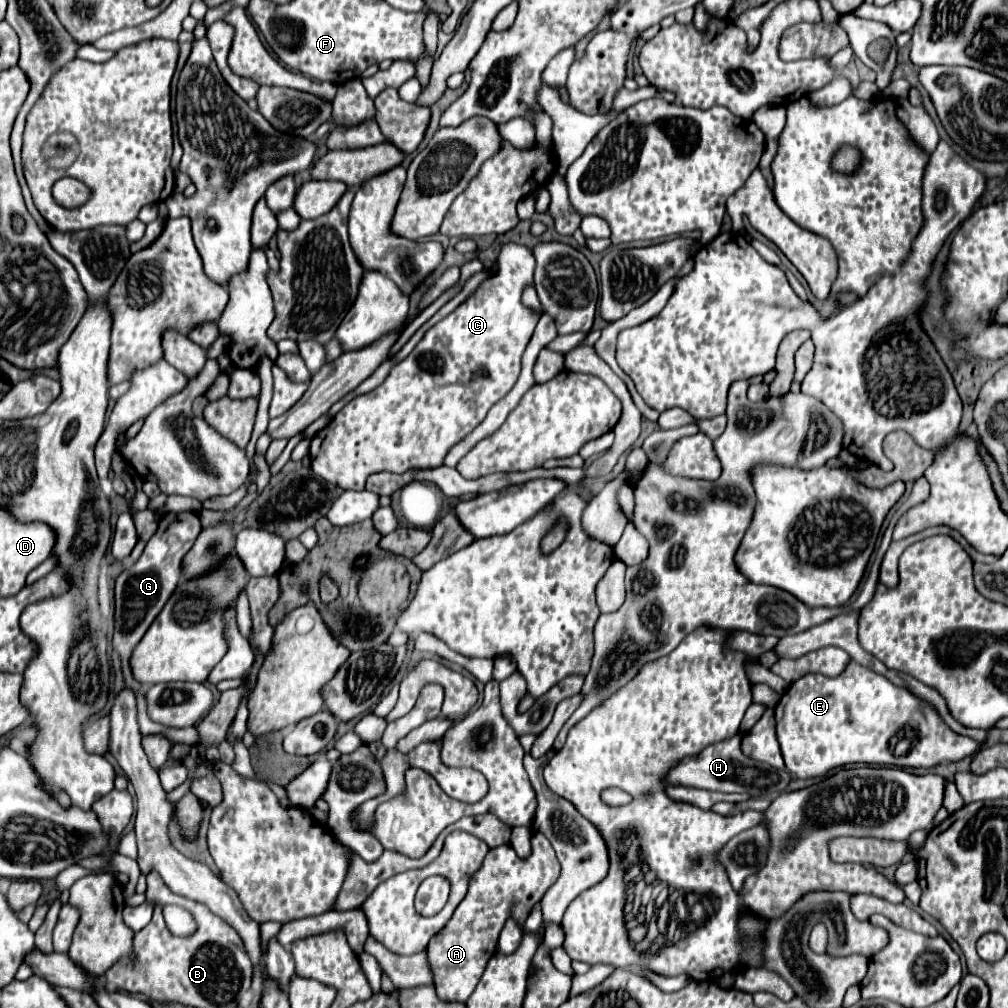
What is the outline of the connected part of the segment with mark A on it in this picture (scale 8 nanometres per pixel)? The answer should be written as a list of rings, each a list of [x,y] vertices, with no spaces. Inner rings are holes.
[[[540,833],[532,835],[532,855],[528,859],[520,859],[508,843],[490,849],[482,867],[470,877],[464,901],[456,907],[446,927],[438,931],[426,947],[436,993],[442,1001],[464,1003],[472,995],[488,959],[496,951],[498,935],[506,919],[510,915],[516,915],[516,919],[524,923],[534,903],[544,897],[544,891],[552,883],[556,883],[556,879],[560,877],[558,873],[560,863],[556,859],[556,853],[550,841]]]

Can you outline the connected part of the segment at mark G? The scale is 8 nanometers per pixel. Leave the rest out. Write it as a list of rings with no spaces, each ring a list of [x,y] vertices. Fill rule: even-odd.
[[[192,511],[166,513],[160,519],[158,529],[152,535],[152,539],[146,543],[146,549],[140,555],[140,559],[132,567],[124,569],[118,575],[118,579],[116,579],[116,629],[114,629],[114,639],[112,639],[114,649],[122,657],[122,669],[124,669],[126,685],[132,687],[132,691],[136,693],[136,699],[138,699],[138,725],[140,725],[140,733],[142,735],[152,735],[152,733],[154,735],[166,735],[166,739],[170,739],[174,743],[188,743],[188,745],[192,745],[192,735],[190,733],[194,731],[194,727],[170,729],[170,727],[164,727],[164,725],[154,723],[154,721],[148,719],[144,691],[142,691],[142,685],[132,679],[132,673],[130,673],[130,667],[128,667],[128,659],[130,659],[132,649],[144,637],[144,633],[148,631],[148,627],[158,617],[158,613],[162,611],[162,607],[170,599],[172,591],[176,589],[176,585],[178,585],[178,581],[182,577],[180,575],[180,561],[190,551],[190,547],[194,545],[200,529],[202,529],[200,519]]]

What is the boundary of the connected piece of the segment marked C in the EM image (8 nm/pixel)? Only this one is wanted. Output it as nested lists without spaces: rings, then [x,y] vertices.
[[[508,243],[502,247],[498,263],[498,273],[490,275],[474,295],[470,295],[446,319],[436,323],[414,351],[390,369],[380,387],[352,399],[332,423],[314,435],[310,441],[312,471],[342,489],[362,491],[372,473],[406,473],[408,469],[430,469],[442,465],[448,449],[482,423],[490,407],[516,383],[520,373],[520,353],[524,353],[538,323],[538,313],[526,309],[520,301],[524,287],[532,283],[536,267],[532,251],[524,245]]]

